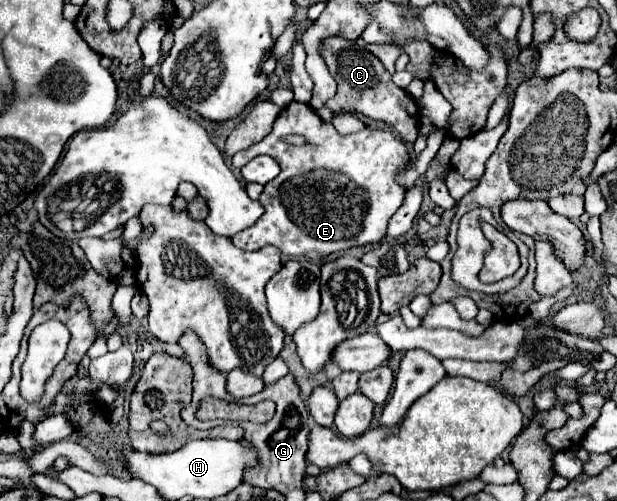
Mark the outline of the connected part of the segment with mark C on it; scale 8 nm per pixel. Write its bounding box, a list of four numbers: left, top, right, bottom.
[322,36,420,142]

